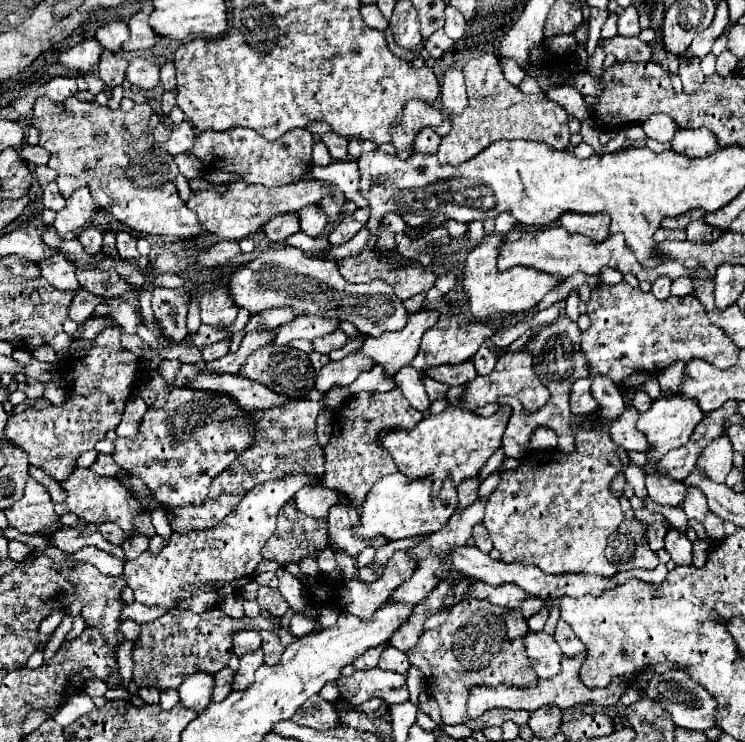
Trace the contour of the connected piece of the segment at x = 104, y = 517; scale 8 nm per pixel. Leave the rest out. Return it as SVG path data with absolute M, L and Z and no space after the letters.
M76 468L72 472L72 476L66 482L62 482L62 486L68 490L66 506L78 518L82 518L86 522L96 522L96 524L106 524L106 522L118 524L126 532L128 538L140 534L134 528L134 520L144 512L142 510L142 504L138 504L138 500L128 494L128 490L124 488L124 484L120 480L98 476L90 468Z

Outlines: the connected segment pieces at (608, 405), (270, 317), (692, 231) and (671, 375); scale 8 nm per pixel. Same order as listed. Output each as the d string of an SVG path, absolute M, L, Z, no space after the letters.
M598 376L596 382L592 384L592 396L600 406L590 416L602 416L602 420L618 420L618 414L622 414L624 408L624 400L622 390L616 384L612 384L604 376Z
M286 308L262 310L262 312L254 314L254 316L248 320L246 328L240 330L240 334L246 336L246 334L252 332L254 328L276 328L276 326L280 326L280 324L284 324L284 322L290 322L294 316L296 316L296 314L294 314L292 310L286 310Z
M694 220L694 222L688 224L686 234L688 234L690 242L712 242L722 234L722 230L718 230L716 226L706 224L704 220Z
M678 362L678 364L672 364L670 368L664 368L664 372L658 372L656 378L658 378L658 382L660 382L662 388L676 390L676 386L682 380L682 374L684 374L684 364Z

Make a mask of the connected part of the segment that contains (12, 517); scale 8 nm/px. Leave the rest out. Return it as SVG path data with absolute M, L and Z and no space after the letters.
M28 478L22 500L18 500L6 510L6 518L12 528L24 534L38 534L44 528L52 528L60 524L50 494L34 478Z

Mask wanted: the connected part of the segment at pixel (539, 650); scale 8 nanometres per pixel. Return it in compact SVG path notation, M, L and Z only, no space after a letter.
M528 632L524 642L526 654L530 656L530 664L534 666L538 678L548 680L560 672L562 650L558 648L558 642L552 636L548 636L546 632Z

